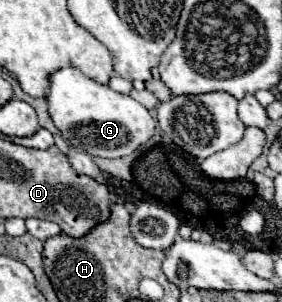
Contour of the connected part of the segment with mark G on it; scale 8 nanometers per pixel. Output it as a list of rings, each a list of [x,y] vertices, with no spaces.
[[[64,67],[50,75],[46,103],[50,119],[60,135],[68,139],[72,147],[82,149],[92,157],[116,159],[130,155],[156,133],[156,121],[146,107],[142,107],[130,95],[116,93],[108,85],[88,79],[74,67]]]

